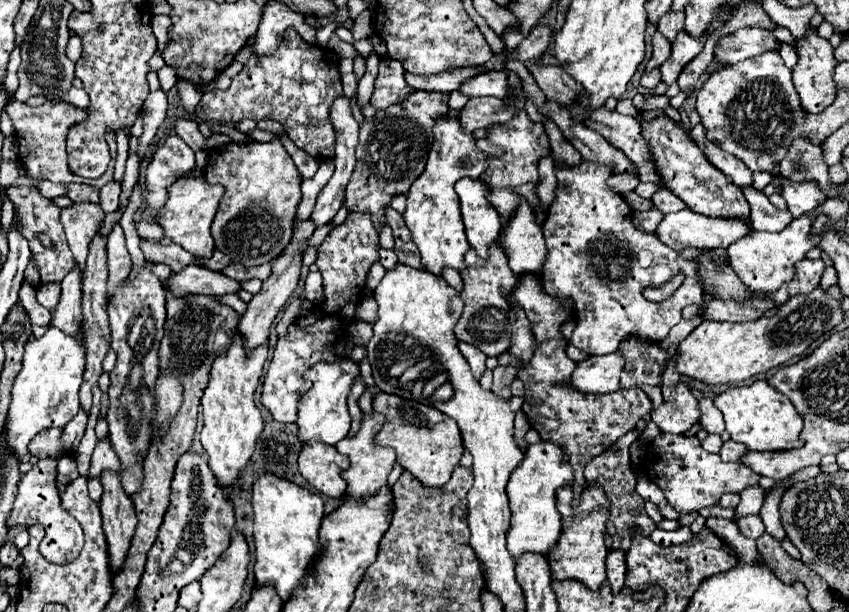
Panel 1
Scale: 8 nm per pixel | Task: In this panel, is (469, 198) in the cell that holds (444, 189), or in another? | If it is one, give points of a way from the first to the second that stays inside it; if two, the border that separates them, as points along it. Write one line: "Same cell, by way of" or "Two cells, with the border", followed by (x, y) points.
Two cells, with the border (471, 249), (462, 220), (459, 196), (456, 194), (454, 186), (462, 178), (480, 179)

